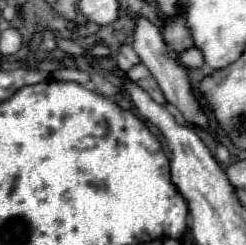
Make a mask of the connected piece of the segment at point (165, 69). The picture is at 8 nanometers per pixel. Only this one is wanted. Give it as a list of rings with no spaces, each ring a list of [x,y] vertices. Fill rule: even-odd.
[[[137,16],[135,20],[135,32],[133,32],[133,42],[131,42],[133,50],[137,52],[137,56],[141,58],[141,62],[149,68],[149,72],[153,74],[153,78],[157,80],[159,88],[163,90],[167,102],[175,104],[181,114],[185,116],[187,122],[191,124],[197,124],[197,126],[207,126],[207,118],[203,116],[195,96],[193,96],[193,90],[191,90],[191,84],[189,84],[189,78],[187,78],[187,68],[183,68],[175,58],[171,58],[163,38],[161,38],[161,30],[157,24],[151,24],[151,20],[147,20],[145,16]]]

